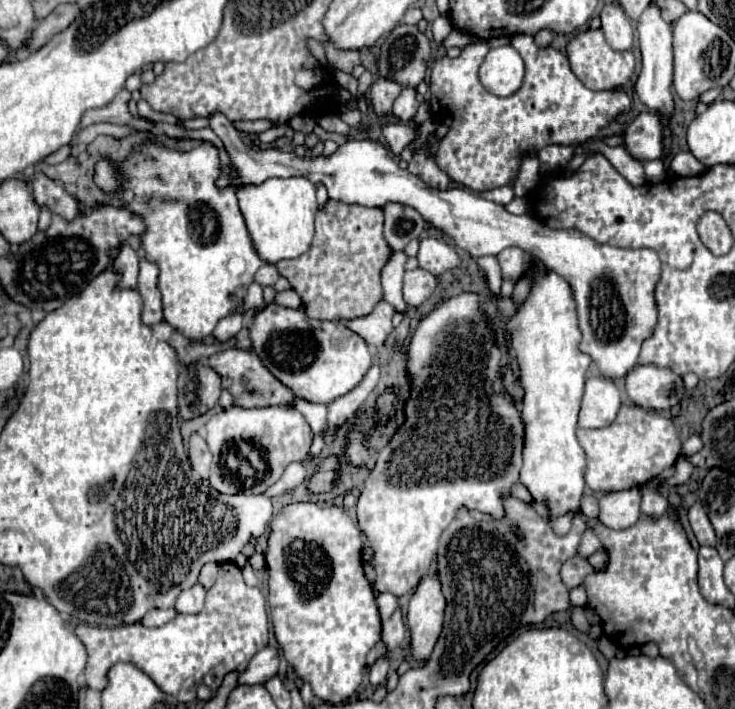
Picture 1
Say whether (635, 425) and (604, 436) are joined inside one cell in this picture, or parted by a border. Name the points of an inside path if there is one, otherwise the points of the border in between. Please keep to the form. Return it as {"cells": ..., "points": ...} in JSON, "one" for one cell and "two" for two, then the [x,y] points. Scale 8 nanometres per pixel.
{"cells":"one","points":[[621,436]]}

